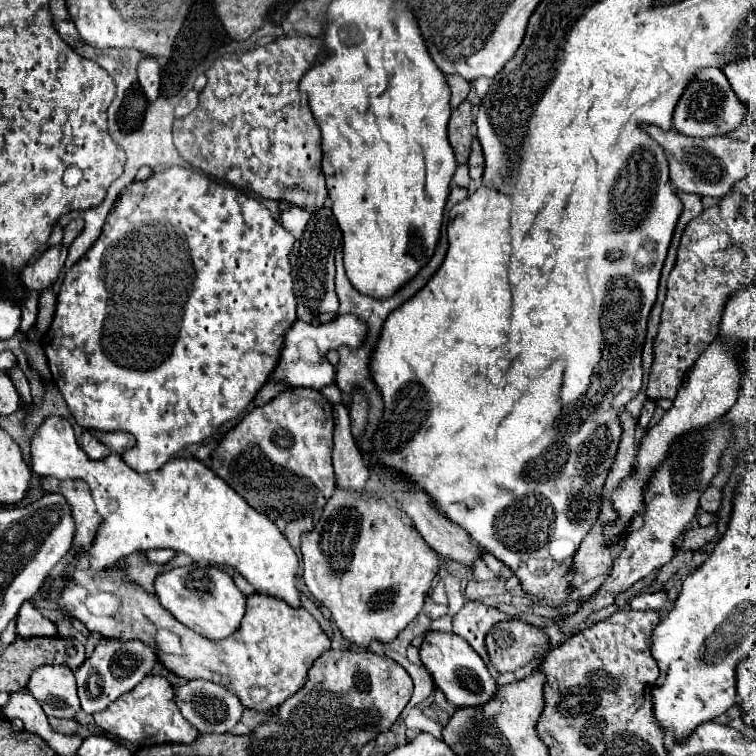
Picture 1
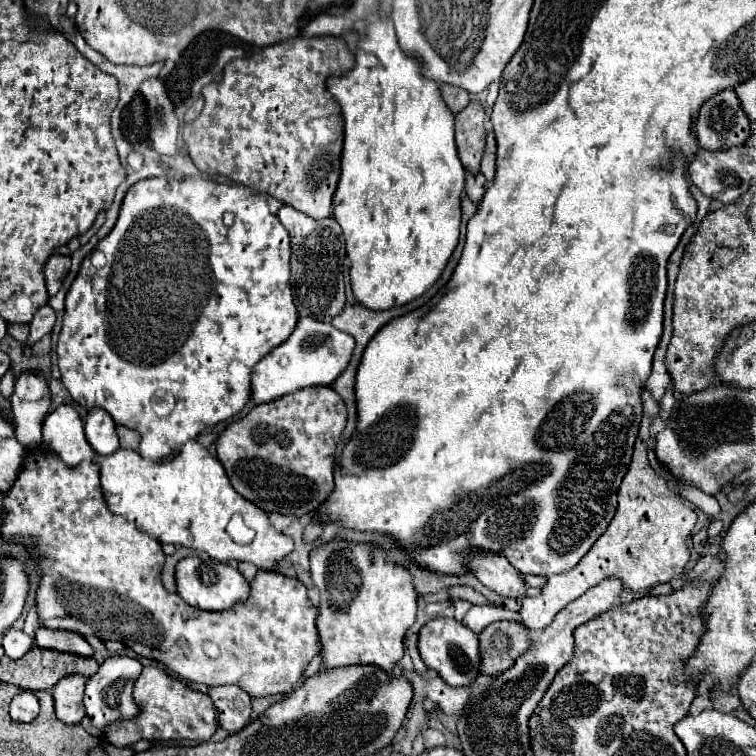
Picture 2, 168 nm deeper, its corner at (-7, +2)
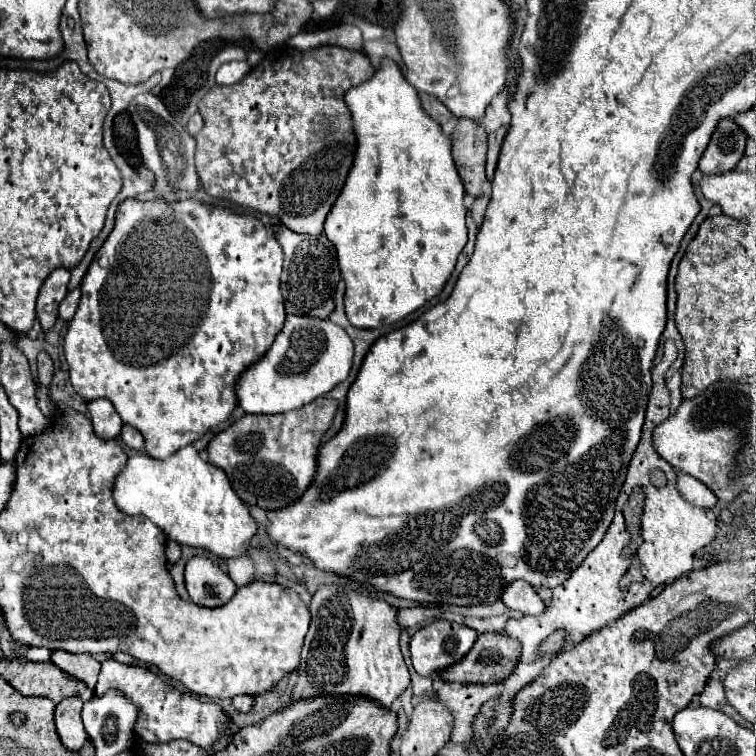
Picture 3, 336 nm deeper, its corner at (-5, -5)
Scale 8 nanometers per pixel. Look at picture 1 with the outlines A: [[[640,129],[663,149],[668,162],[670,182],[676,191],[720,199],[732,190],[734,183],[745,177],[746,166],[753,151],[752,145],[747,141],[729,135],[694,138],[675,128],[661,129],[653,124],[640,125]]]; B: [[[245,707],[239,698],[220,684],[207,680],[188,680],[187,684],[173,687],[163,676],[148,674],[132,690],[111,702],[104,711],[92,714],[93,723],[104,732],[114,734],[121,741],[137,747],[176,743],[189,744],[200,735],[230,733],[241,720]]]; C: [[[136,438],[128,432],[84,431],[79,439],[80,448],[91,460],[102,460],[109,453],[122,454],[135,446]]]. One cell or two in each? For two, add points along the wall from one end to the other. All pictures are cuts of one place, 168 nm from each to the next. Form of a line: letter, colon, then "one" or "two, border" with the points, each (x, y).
A: one
B: two, border (174, 688), (173, 695), (177, 709), (200, 734)
C: two, border (87, 431), (95, 436), (110, 452)

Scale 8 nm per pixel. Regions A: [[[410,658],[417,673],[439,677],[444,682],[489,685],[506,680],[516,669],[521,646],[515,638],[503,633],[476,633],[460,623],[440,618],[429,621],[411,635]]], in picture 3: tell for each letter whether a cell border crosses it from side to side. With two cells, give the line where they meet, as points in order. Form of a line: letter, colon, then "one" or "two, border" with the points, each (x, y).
A: two, border (478, 633), (466, 654), (448, 666), (438, 676)

